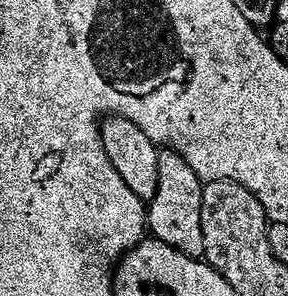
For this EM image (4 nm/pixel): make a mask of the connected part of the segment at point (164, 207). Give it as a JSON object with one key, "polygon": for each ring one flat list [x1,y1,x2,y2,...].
{"polygon":[[170,149,160,150,157,197,149,201,147,225,154,238,185,253,190,259,203,259,205,256,205,233,201,229,204,186,203,180,193,173,189,161,185,161,183,155]]}

